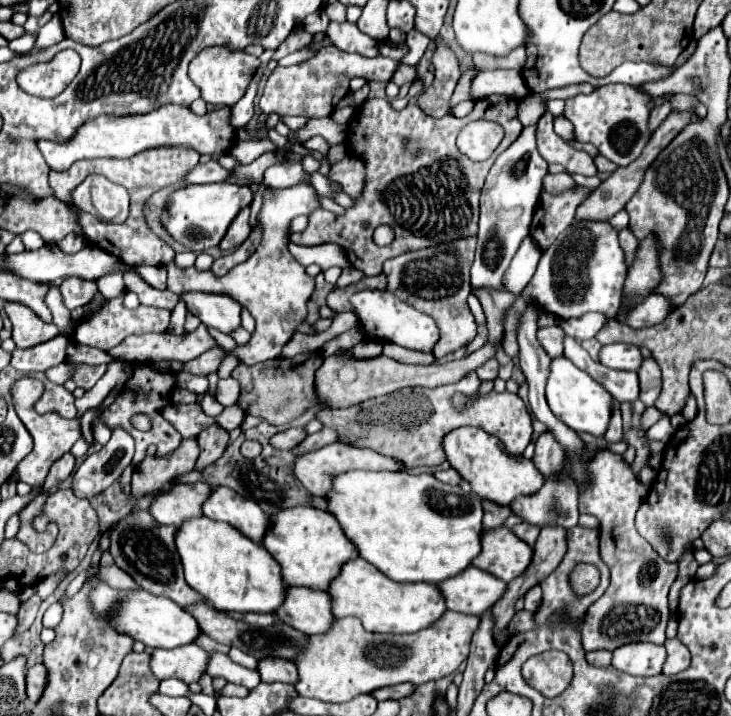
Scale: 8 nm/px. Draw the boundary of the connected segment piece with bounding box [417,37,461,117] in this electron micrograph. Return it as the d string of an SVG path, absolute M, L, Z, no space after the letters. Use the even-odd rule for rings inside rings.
M435 39L437 49L433 53L433 67L435 67L435 81L433 85L419 97L419 107L431 115L431 117L443 117L449 109L449 97L459 81L461 69L455 53L441 43L441 39Z

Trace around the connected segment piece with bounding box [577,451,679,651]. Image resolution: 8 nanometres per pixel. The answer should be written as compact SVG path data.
M597 451L593 459L589 461L589 473L591 473L591 487L579 495L579 511L581 513L591 513L599 519L599 533L601 533L601 559L611 571L611 583L609 589L587 609L587 613L577 621L577 627L581 629L581 641L585 651L615 651L623 645L629 643L655 643L663 645L665 643L665 627L669 621L669 589L673 581L677 579L679 565L669 563L659 557L659 553L637 533L633 525L633 517L637 509L641 507L647 489L643 483L635 477L633 465L627 463L621 455L611 453L611 451Z

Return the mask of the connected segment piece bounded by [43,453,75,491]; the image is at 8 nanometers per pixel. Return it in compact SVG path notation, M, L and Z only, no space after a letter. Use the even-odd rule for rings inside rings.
M65 453L61 459L57 459L45 479L45 485L43 485L43 491L47 491L49 487L61 483L63 479L67 479L75 469L75 457L71 453Z

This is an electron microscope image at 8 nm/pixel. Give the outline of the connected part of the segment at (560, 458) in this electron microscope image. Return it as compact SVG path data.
M541 433L535 443L535 467L543 473L543 477L561 477L565 471L565 453L559 443L555 443L551 433Z

